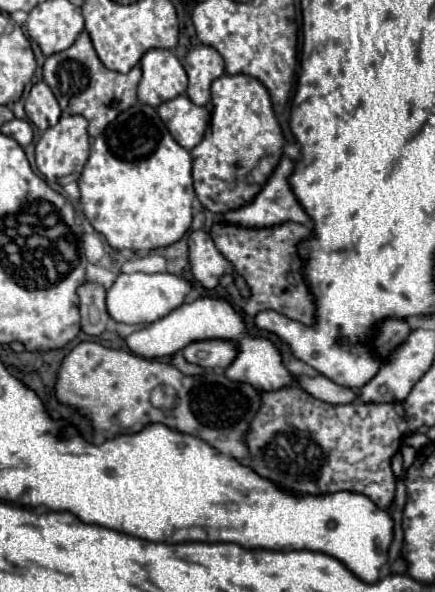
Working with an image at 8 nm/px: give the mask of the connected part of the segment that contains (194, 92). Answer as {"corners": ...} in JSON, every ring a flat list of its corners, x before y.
{"corners":[[201,44,187,54,183,68,189,76,187,96,193,104,205,106,211,100,211,82,225,72,221,54,215,48]]}

